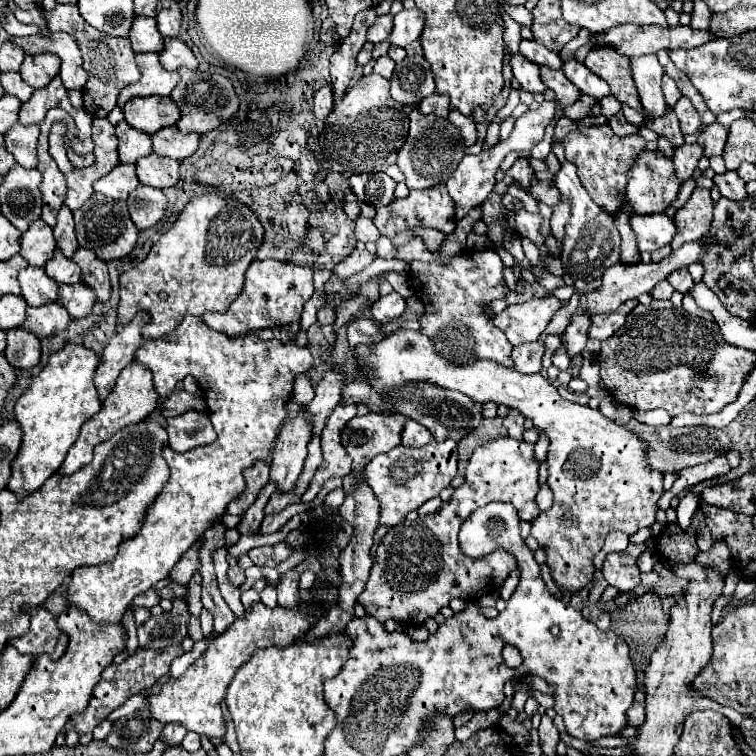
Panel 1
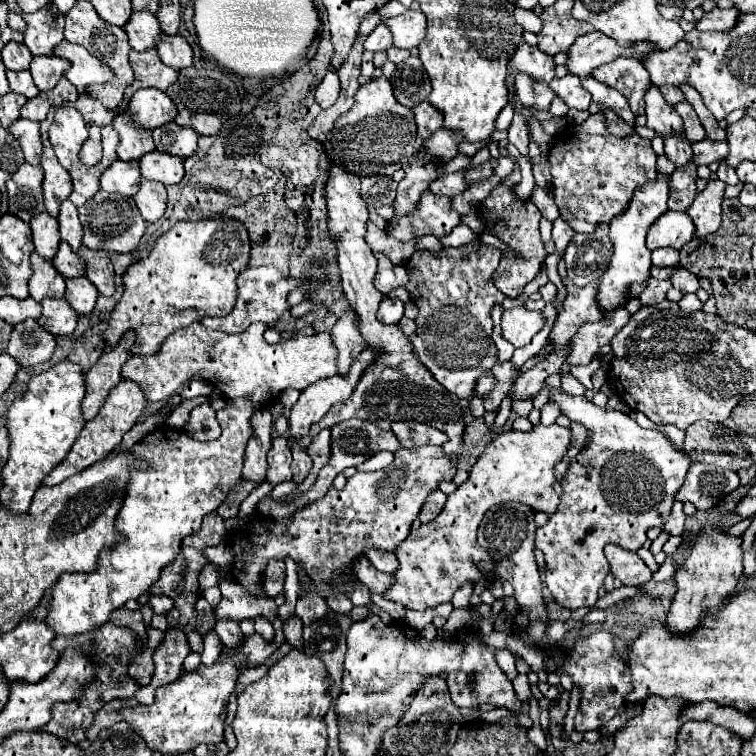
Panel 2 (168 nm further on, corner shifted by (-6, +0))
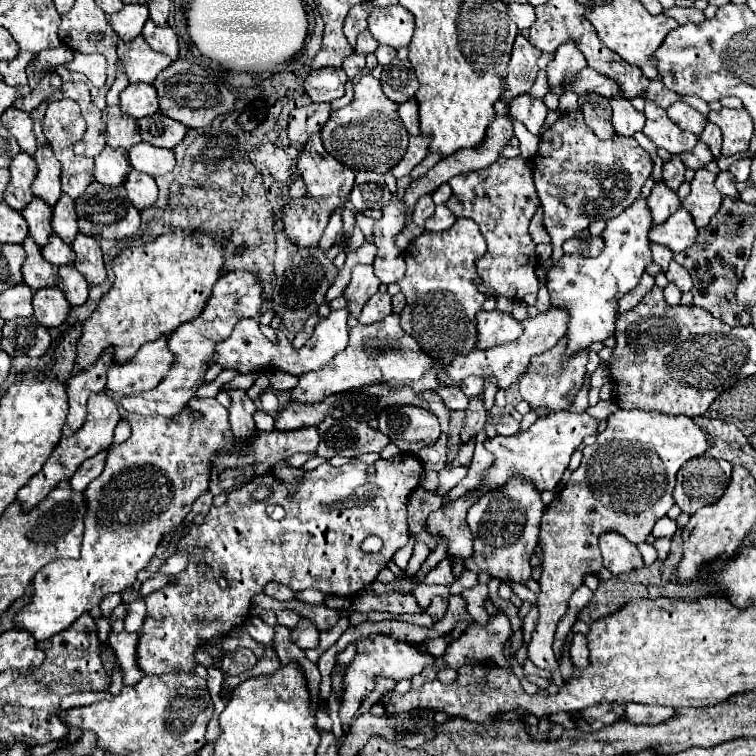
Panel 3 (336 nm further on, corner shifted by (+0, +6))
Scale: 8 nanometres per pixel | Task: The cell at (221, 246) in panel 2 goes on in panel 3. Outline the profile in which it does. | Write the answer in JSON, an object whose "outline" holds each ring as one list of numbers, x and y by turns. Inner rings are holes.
{"outline":[[171,231,143,247,125,249,111,267,115,283,83,323,83,333,77,339,77,369,91,367,107,347,113,347,115,363,129,361,143,343,171,335,181,323,195,319,221,275,223,249,209,237]]}

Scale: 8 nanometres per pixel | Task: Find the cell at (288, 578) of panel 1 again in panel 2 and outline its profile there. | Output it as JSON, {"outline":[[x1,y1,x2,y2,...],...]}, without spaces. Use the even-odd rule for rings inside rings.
{"outline":[[291,615,283,621,283,633,287,637,287,641,291,643,291,647,297,647,301,649,303,647,303,639,301,639,301,629,303,629,303,623,297,615]]}

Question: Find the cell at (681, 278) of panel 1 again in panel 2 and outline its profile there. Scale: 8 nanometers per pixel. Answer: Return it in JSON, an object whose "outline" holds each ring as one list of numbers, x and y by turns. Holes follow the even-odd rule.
{"outline":[[675,269,675,273,671,275,671,281,673,281,673,287,683,293,695,293,699,289,697,277,685,269]]}

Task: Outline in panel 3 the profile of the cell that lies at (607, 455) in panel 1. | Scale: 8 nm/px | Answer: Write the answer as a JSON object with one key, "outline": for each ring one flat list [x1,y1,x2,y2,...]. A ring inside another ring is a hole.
{"outline":[[615,411,607,417,607,429,597,435,597,441,593,445,587,445,583,449,583,461,577,471,571,473,569,481,561,489,559,495,551,501,551,505,545,509,541,519,541,535,539,545,543,547,543,575,539,579,541,591,537,595,537,607,539,607,539,623,533,633,533,639,529,643,529,659,539,667,547,671,557,671,559,663,553,653,553,637,559,619,567,611,569,597,573,591,583,583,583,579,591,573,599,573,603,569,603,559,599,551,599,535,605,531,615,531,625,535,631,543,639,545,647,539,647,535,653,531,653,525,659,517,663,517,673,507,673,487,675,487,675,475,681,469,681,465,693,457,703,455,711,447,709,435,689,417,671,417,663,413,649,413,649,411]]}

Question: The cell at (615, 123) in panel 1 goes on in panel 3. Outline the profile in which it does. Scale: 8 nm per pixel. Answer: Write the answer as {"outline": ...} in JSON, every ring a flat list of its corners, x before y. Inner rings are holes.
{"outline":[[587,93,579,97,579,111,585,117,585,123,593,129,599,139,615,137,615,129,611,123,611,105,607,97]]}

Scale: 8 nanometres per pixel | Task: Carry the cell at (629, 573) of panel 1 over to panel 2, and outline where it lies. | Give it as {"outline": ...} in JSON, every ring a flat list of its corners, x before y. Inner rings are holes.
{"outline":[[607,545,605,557,611,565,611,573,623,585,643,585,651,579,649,567,637,557,637,553,631,553,619,545]]}

